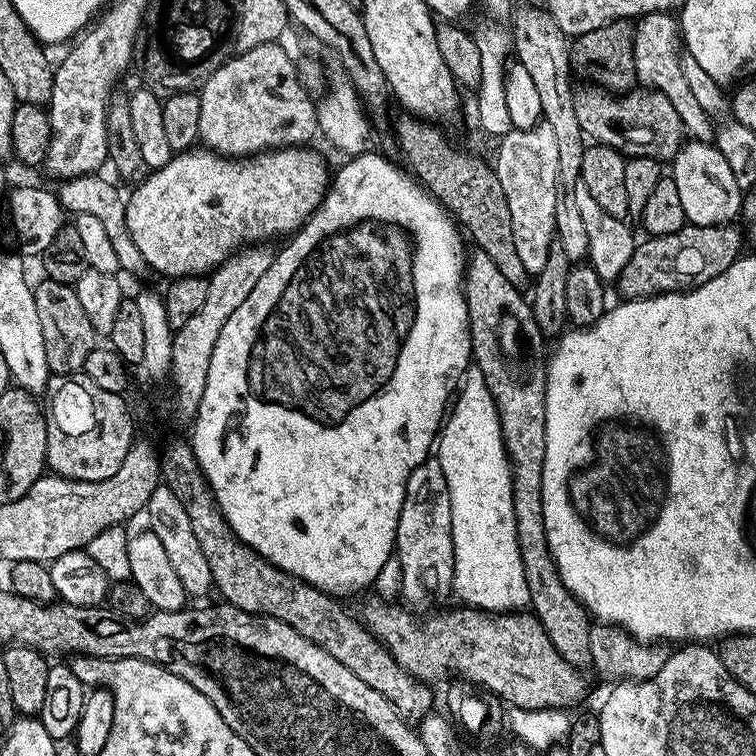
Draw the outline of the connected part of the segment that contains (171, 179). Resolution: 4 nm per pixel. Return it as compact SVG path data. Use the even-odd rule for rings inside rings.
M193 146L187 152L178 152L173 155L170 162L166 162L160 168L149 171L143 181L137 183L132 193L126 196L126 226L134 246L142 254L145 265L149 269L161 272L164 278L175 278L177 276L191 276L193 274L208 274L220 267L222 261L228 259L229 255L241 246L249 242L256 242L259 236L284 236L295 233L305 222L312 217L316 207L324 200L324 195L328 193L330 183L330 168L328 164L315 152L312 146L289 146L278 148L266 152L257 152L255 155L243 158L233 158L228 154L217 154L203 146Z

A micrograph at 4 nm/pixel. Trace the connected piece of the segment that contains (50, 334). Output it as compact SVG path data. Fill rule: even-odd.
M47 278L35 285L34 302L37 303L39 321L42 324L42 337L46 346L46 362L51 371L58 374L76 374L83 369L86 354L98 346L98 337L94 326L90 326L90 318L82 311L78 303L78 294L71 284L54 282Z

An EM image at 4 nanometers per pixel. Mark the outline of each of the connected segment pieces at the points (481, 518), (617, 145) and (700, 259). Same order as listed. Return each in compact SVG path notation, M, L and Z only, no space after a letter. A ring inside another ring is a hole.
M475 366L469 367L462 377L458 388L458 395L447 413L446 419L438 433L438 443L434 448L435 459L439 460L446 476L446 486L450 486L450 526L452 527L452 541L454 542L454 576L452 578L452 592L457 601L463 602L469 608L481 608L483 612L515 612L529 607L531 602L529 587L526 586L526 571L523 569L522 550L519 548L518 529L515 526L514 494L512 493L512 467L509 464L508 452L504 448L502 430L500 429L498 410L482 374Z
M584 82L575 89L574 107L578 123L585 137L597 144L608 144L614 150L623 152L625 157L649 156L661 162L671 161L680 145L685 143L686 129L678 110L666 98L666 94L649 90L643 86L629 90L623 94L613 94L595 82Z
M735 223L715 224L714 226L698 226L697 224L685 224L682 230L674 234L662 234L661 236L648 236L635 245L630 260L622 267L622 272L614 281L615 287L620 287L621 297L630 300L641 300L643 296L660 296L664 292L686 292L690 288L697 288L710 278L722 274L735 260L739 260L746 236Z

